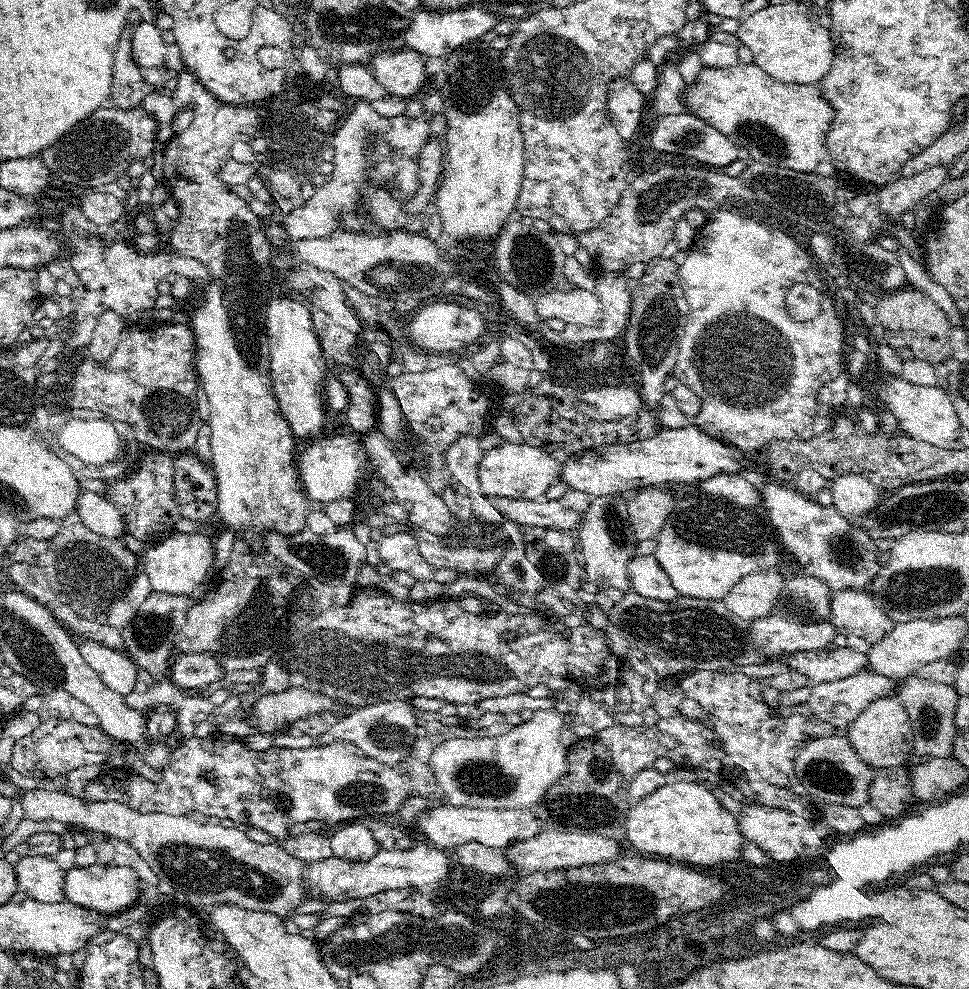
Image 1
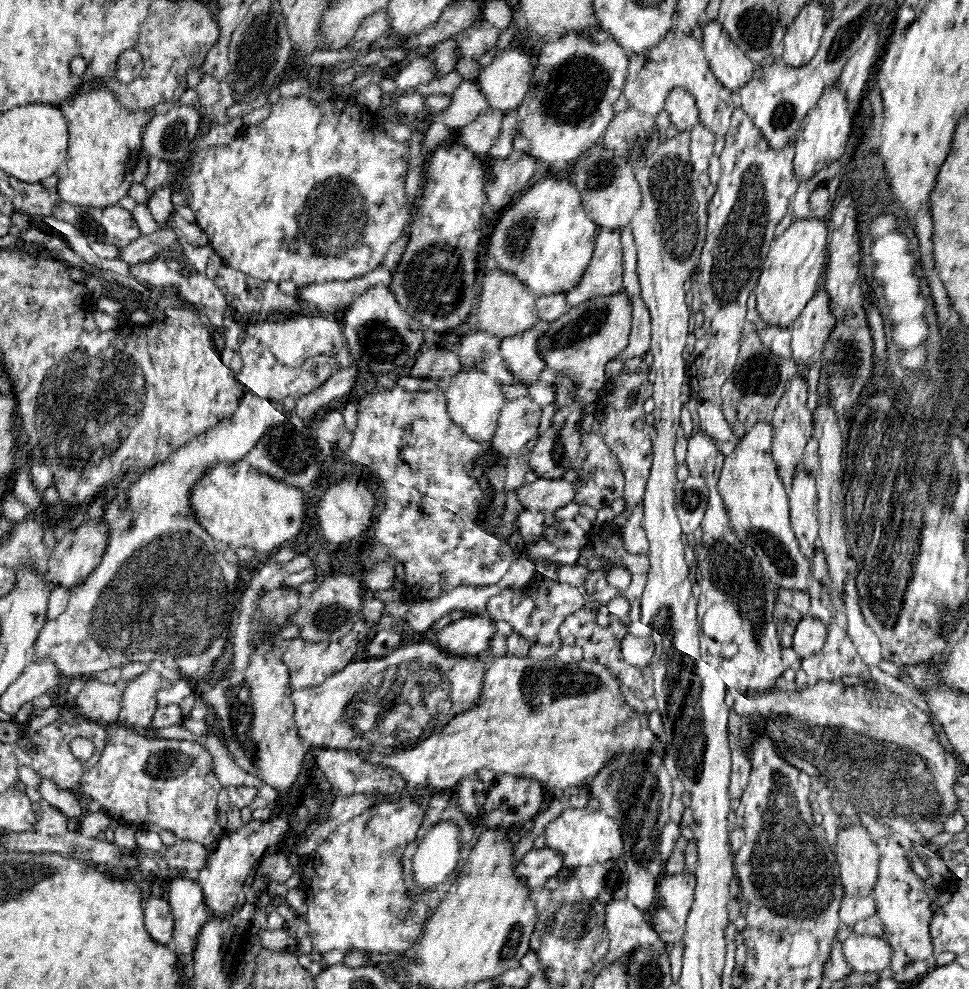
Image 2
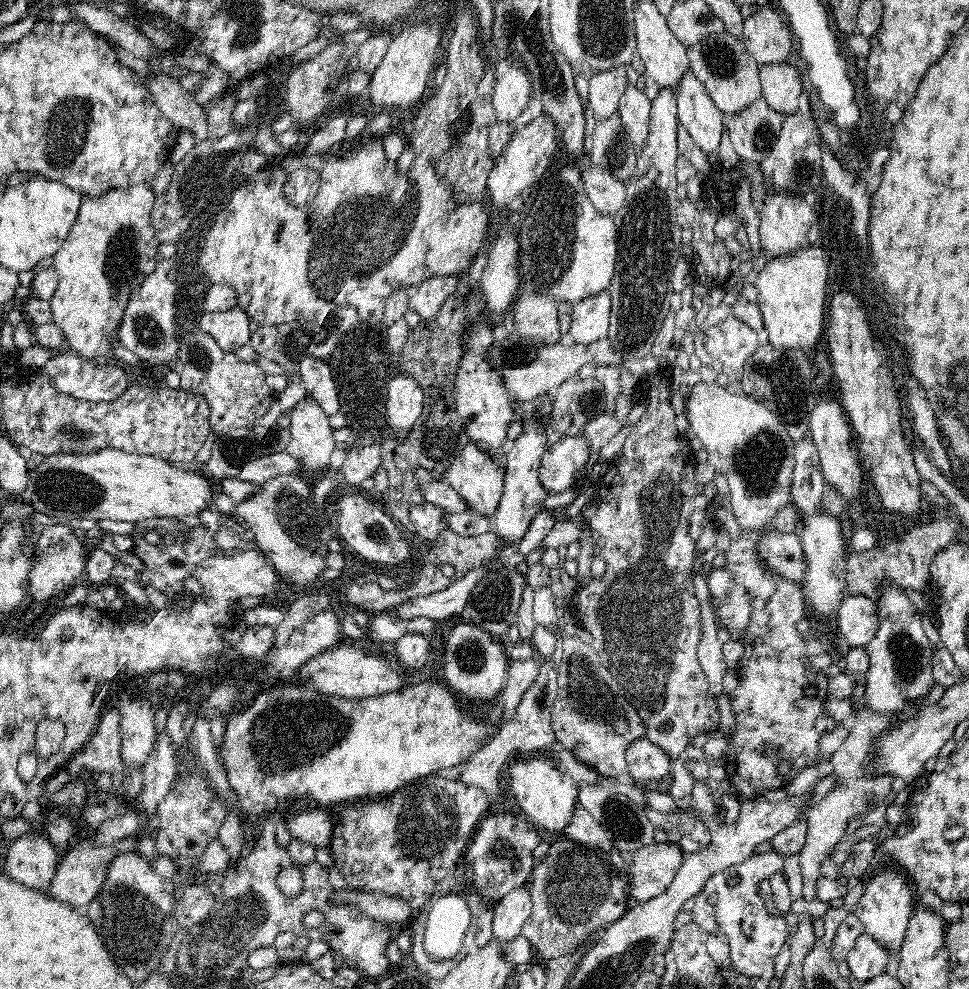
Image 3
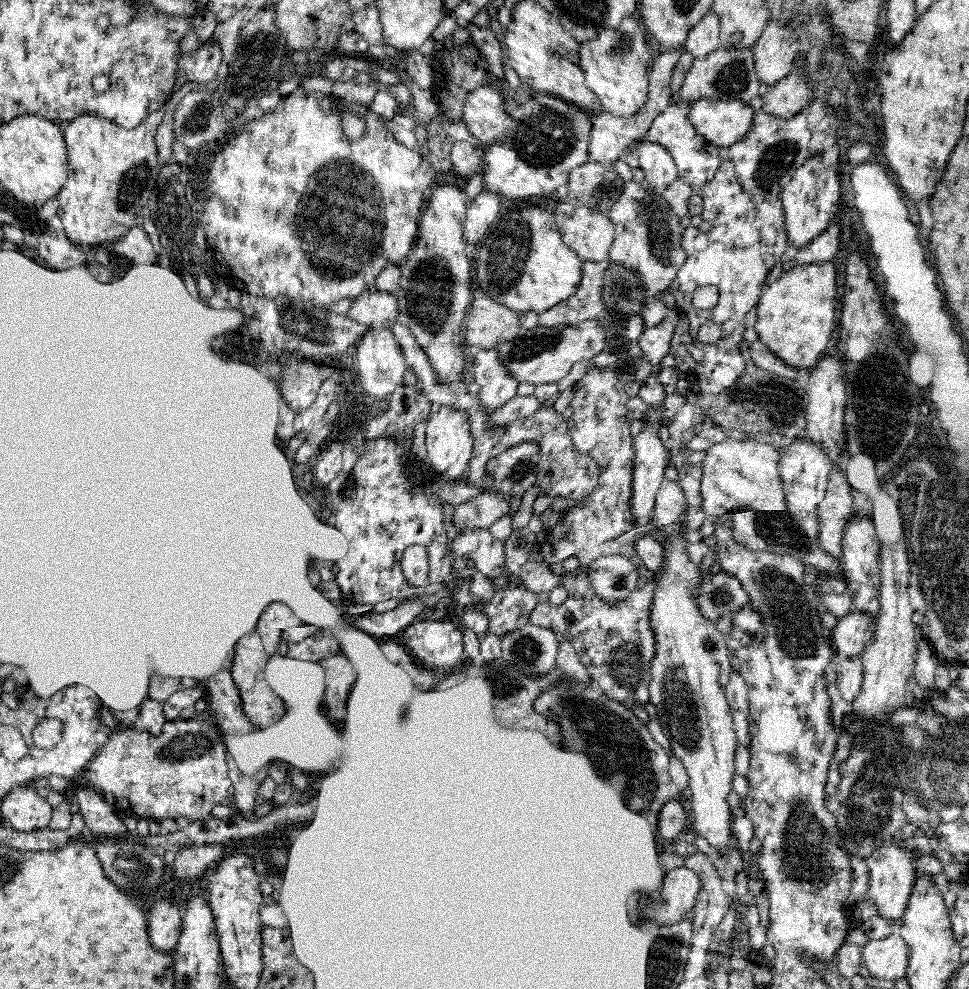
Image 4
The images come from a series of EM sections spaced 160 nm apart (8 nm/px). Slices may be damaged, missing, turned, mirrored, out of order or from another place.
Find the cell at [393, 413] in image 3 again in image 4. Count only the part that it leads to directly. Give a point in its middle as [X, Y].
[382, 367]

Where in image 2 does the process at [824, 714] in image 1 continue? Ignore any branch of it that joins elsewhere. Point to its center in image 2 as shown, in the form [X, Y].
[677, 62]

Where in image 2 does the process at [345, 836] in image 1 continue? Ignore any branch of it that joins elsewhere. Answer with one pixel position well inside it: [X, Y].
[810, 635]

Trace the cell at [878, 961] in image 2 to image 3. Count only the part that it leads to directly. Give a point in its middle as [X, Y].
[868, 958]

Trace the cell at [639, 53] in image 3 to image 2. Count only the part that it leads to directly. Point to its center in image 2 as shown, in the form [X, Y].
[637, 1]

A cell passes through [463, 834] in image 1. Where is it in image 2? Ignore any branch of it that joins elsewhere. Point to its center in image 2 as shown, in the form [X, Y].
[791, 425]

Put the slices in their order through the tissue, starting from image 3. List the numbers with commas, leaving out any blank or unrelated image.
3, 1, 4, 2

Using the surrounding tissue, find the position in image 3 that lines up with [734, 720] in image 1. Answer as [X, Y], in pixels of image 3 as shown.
[719, 209]

